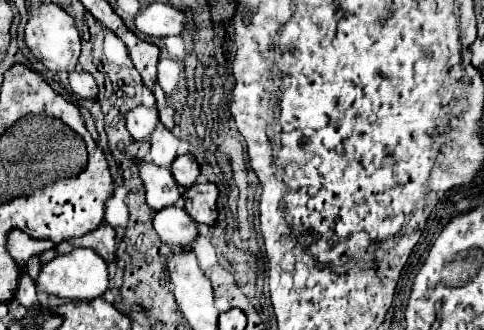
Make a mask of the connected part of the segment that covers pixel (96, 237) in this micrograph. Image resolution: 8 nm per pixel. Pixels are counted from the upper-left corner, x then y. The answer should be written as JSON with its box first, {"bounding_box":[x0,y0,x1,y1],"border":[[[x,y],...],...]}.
{"bounding_box":[57,220,115,260],"border":[[[103,220],[99,224],[99,228],[95,232],[89,232],[87,236],[81,236],[81,238],[73,238],[73,240],[67,240],[65,244],[57,244],[57,254],[69,254],[71,250],[75,248],[93,248],[101,258],[105,260],[115,260],[115,230]]]}

